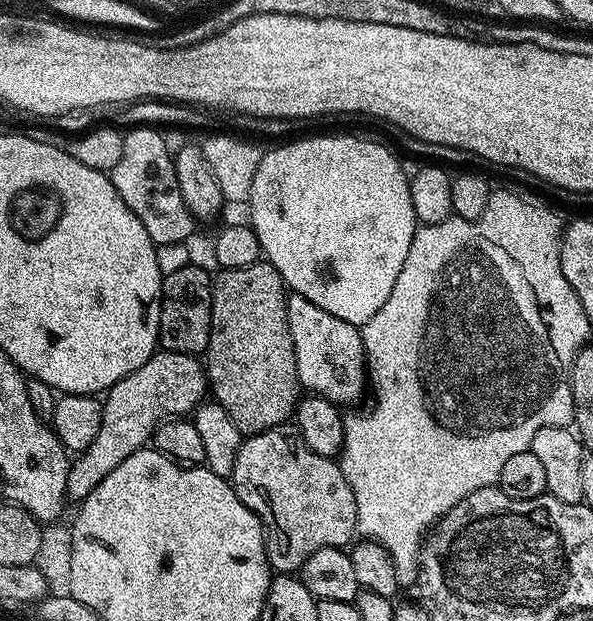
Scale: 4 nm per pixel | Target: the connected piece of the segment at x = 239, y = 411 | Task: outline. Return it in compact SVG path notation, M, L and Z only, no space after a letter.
M265 260L248 264L248 268L219 269L217 273L212 278L212 324L204 355L209 393L232 416L232 424L243 436L285 427L293 419L300 397L296 352L288 328L288 287L280 272Z

